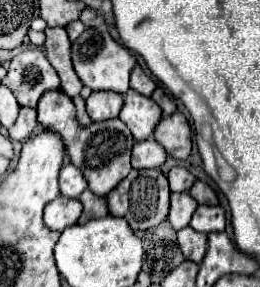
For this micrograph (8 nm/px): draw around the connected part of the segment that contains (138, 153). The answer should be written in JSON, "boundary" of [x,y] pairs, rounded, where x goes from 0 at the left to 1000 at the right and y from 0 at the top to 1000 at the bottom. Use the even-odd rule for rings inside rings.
{"boundary":[[[588,481],[519,495],[504,530],[504,578],[512,585],[612,585],[635,564],[635,523]]]}

